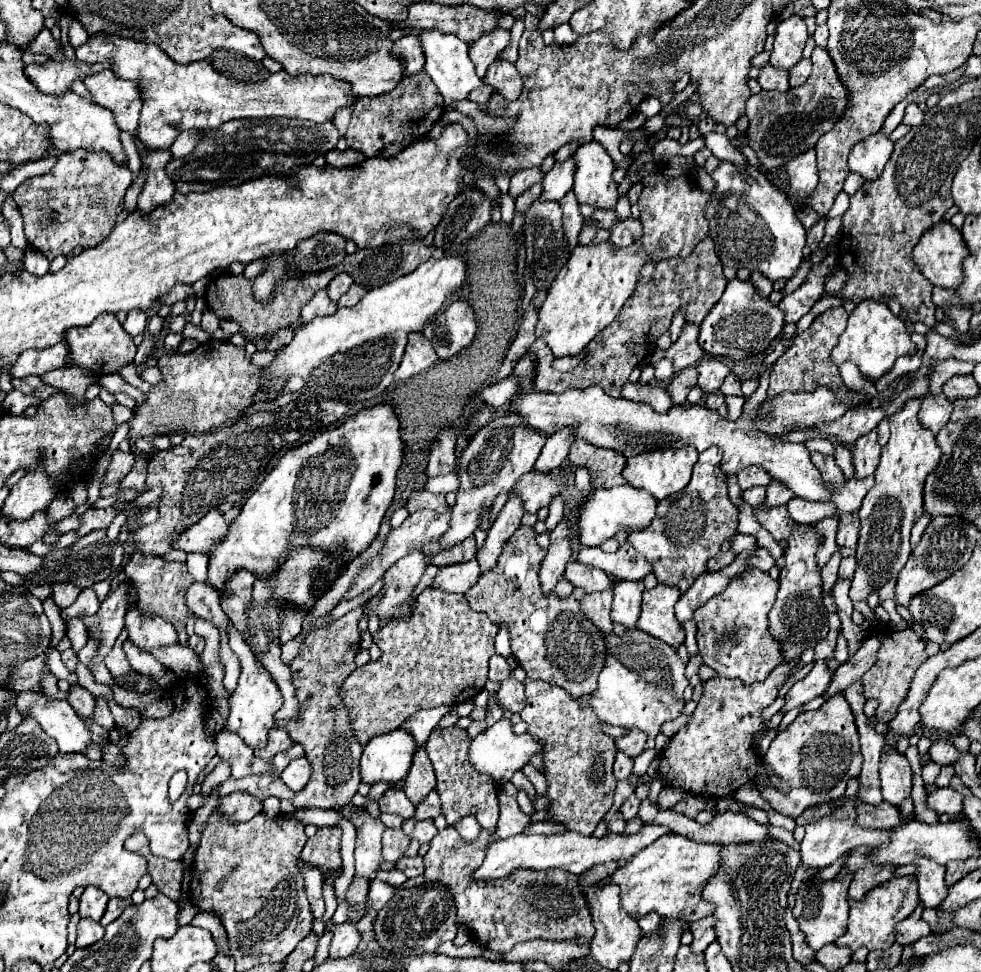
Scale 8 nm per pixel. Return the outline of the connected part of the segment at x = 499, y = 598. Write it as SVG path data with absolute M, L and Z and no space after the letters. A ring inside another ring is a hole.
M522 526L512 534L512 538L504 544L496 568L490 568L482 572L480 580L472 590L468 590L464 596L468 604L476 612L486 612L488 618L494 624L504 622L510 630L510 642L512 642L512 654L518 660L518 664L526 670L528 678L532 680L544 680L548 684L556 684L564 688L572 698L580 698L584 694L592 694L598 686L598 674L604 668L606 662L606 650L608 650L608 634L600 632L594 622L582 612L580 600L584 598L584 590L576 588L568 598L560 600L556 594L544 596L540 592L538 584L538 568L544 558L544 548L536 542L536 532L532 526Z

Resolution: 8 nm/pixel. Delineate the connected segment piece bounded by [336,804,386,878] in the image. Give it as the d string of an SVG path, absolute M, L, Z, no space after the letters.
M346 804L344 808L336 810L342 818L350 820L356 830L356 876L364 876L370 878L370 874L378 868L378 864L382 862L380 856L380 838L382 832L386 830L386 826L382 824L380 818L370 816L364 808L356 808L354 804Z

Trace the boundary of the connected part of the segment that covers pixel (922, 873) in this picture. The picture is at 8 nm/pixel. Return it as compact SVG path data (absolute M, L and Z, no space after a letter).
M920 856L912 862L916 866L918 880L918 896L926 908L938 908L944 900L948 886L944 884L944 866L936 864L932 858Z

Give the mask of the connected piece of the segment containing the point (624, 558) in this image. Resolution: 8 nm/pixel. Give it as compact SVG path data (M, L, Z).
M628 544L620 546L614 554L606 554L600 548L582 546L576 552L574 560L580 564L596 566L620 580L640 580L648 572L652 572L652 566L640 554L636 554Z

